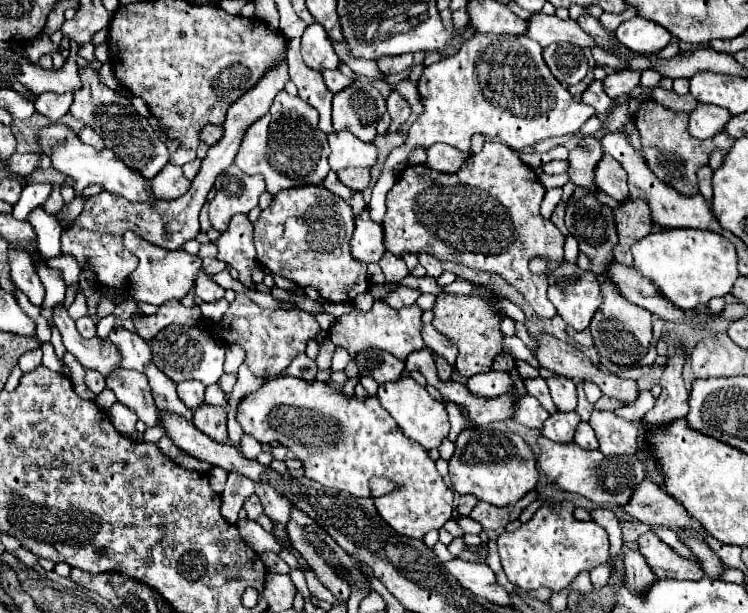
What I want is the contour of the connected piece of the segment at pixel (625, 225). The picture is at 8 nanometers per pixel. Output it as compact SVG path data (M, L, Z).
M628 198L622 202L620 208L614 210L614 220L618 226L618 246L614 248L616 262L622 262L622 266L632 266L632 254L630 246L652 232L652 216L650 208L644 200L632 200Z

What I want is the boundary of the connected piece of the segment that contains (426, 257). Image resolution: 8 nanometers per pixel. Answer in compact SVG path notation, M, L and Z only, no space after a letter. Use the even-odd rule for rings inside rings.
M418 254L418 260L420 260L420 264L426 268L428 276L432 276L432 278L438 278L438 276L444 272L442 266L440 266L440 260L432 258L430 254Z

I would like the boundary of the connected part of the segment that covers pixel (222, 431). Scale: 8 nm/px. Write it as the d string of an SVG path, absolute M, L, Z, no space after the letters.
M202 404L200 408L194 410L194 426L208 434L212 440L226 444L228 442L228 432L226 432L226 410L220 406L210 406Z

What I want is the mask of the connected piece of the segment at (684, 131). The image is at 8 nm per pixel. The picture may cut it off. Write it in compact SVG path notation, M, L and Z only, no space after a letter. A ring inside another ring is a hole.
M654 100L642 102L640 110L634 116L634 122L640 130L640 138L642 138L642 146L644 146L644 154L646 154L650 170L658 178L662 178L662 182L666 182L668 186L678 190L682 196L698 194L700 192L698 190L698 178L696 178L698 168L710 162L710 154L714 150L720 150L720 152L726 154L732 146L732 140L726 132L716 134L714 138L708 138L708 140L698 140L698 138L690 136L690 132L688 132L688 114L668 110L668 108L660 106Z

